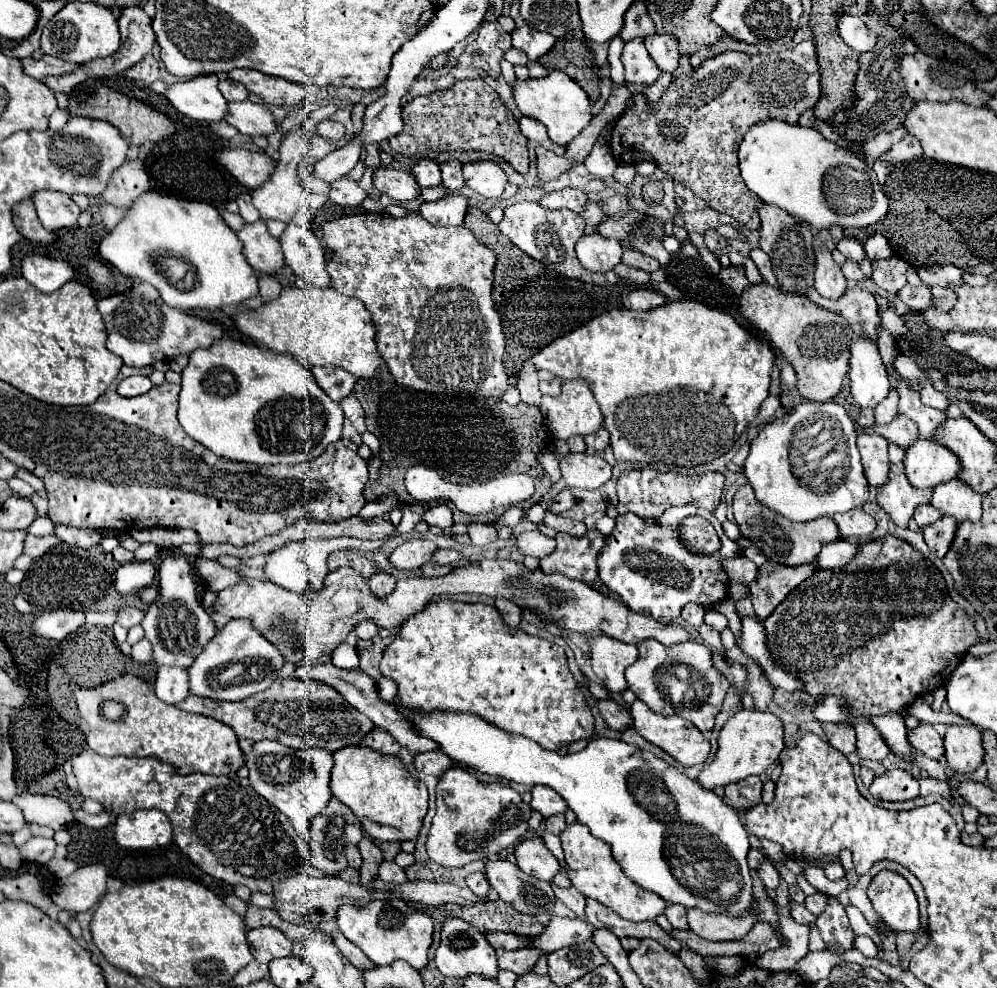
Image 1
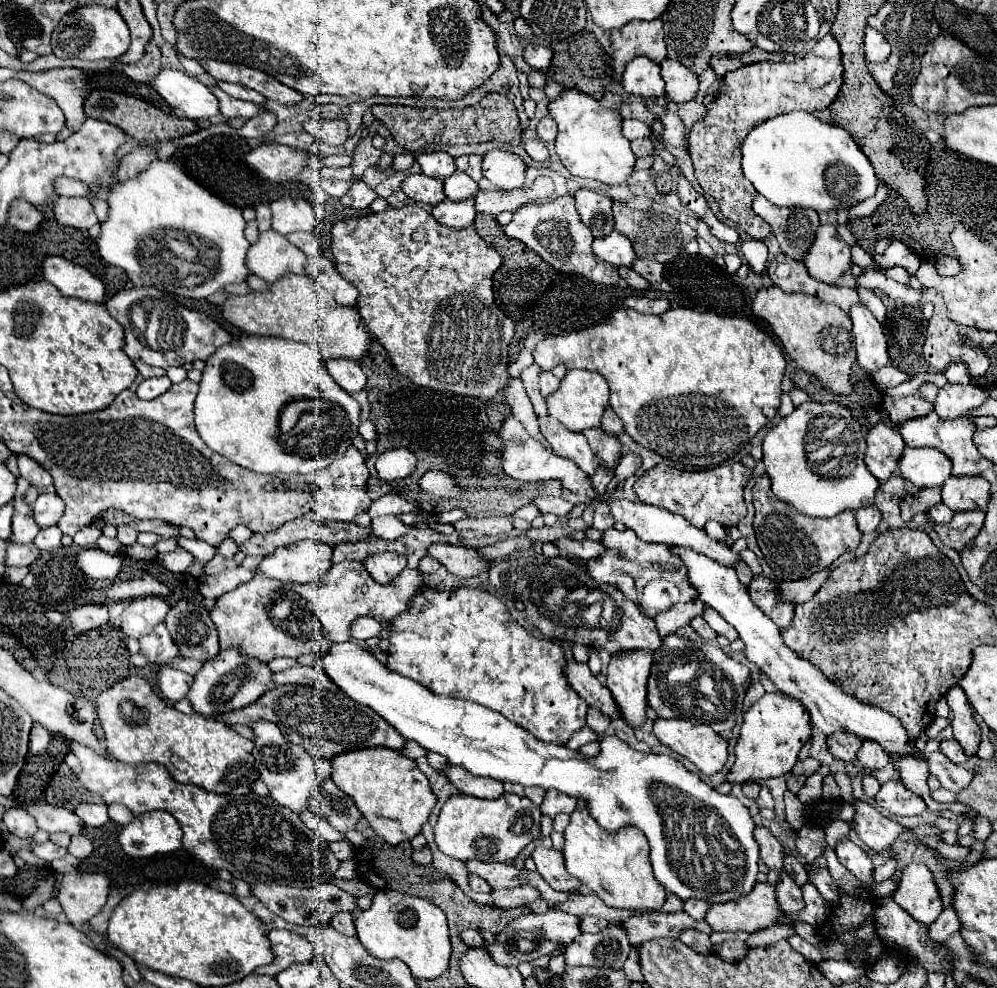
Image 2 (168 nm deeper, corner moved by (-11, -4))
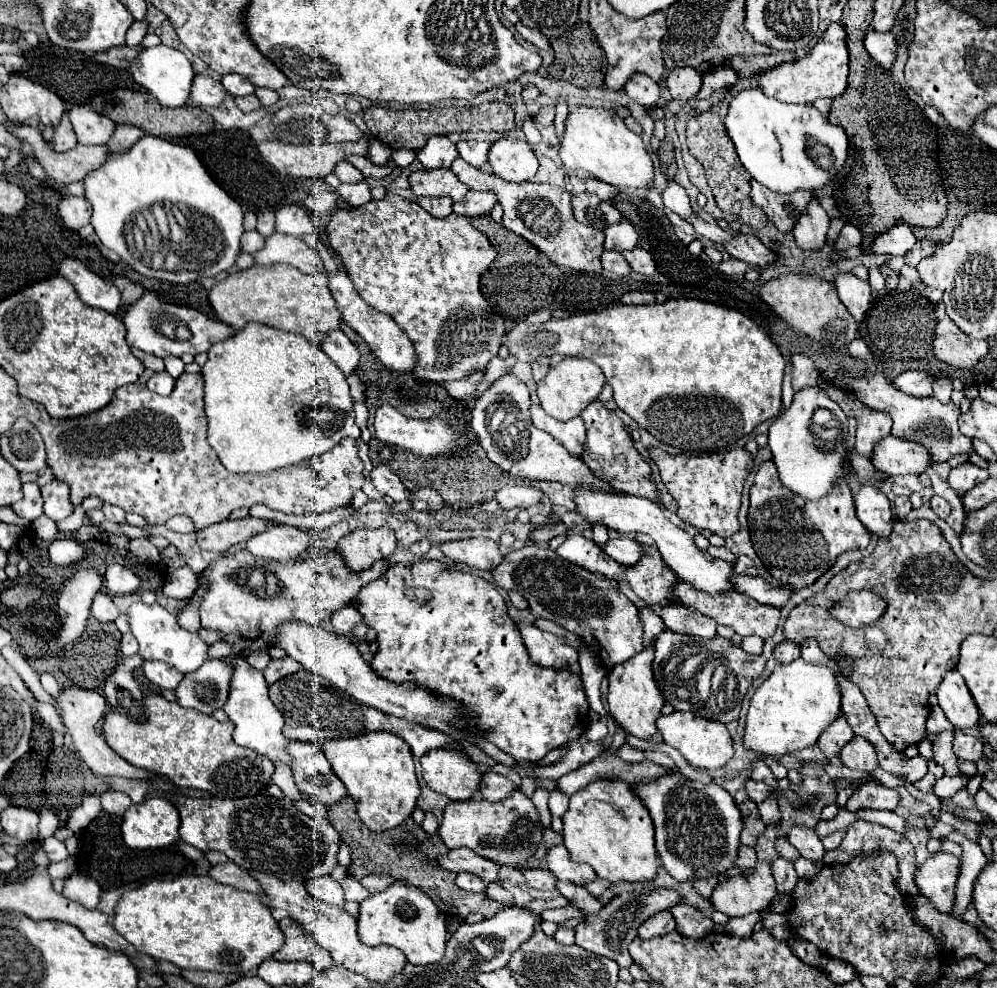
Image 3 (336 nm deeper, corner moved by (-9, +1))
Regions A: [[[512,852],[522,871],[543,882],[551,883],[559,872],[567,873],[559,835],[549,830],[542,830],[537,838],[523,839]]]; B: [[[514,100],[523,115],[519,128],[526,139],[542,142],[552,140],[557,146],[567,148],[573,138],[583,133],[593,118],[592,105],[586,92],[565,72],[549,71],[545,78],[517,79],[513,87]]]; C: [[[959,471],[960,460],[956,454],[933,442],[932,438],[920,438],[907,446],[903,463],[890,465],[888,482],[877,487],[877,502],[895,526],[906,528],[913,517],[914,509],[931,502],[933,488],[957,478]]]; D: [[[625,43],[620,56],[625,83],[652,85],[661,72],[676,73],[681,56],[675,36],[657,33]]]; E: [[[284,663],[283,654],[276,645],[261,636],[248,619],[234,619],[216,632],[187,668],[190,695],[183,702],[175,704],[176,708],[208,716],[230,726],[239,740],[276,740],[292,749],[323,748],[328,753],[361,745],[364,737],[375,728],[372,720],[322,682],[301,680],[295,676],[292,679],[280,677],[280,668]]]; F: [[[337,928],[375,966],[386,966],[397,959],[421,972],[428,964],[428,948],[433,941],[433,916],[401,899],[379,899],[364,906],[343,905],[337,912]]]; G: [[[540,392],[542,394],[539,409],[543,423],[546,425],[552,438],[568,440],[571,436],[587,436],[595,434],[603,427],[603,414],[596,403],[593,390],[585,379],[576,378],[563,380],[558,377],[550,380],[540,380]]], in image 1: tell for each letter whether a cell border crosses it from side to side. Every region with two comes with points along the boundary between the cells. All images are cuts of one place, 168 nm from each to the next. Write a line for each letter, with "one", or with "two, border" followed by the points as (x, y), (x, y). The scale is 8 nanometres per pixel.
A: two, border (539, 836), (545, 847), (557, 859), (561, 871)
B: two, border (523, 115), (537, 119), (545, 127), (549, 138)
C: two, border (903, 463), (905, 477), (914, 487), (932, 489)
D: two, border (644, 39), (643, 44), (647, 53), (661, 71)
E: two, border (279, 677), (267, 688), (236, 701), (216, 700), (198, 695), (190, 695)
F: one
G: two, border (562, 381), (557, 395), (542, 395)

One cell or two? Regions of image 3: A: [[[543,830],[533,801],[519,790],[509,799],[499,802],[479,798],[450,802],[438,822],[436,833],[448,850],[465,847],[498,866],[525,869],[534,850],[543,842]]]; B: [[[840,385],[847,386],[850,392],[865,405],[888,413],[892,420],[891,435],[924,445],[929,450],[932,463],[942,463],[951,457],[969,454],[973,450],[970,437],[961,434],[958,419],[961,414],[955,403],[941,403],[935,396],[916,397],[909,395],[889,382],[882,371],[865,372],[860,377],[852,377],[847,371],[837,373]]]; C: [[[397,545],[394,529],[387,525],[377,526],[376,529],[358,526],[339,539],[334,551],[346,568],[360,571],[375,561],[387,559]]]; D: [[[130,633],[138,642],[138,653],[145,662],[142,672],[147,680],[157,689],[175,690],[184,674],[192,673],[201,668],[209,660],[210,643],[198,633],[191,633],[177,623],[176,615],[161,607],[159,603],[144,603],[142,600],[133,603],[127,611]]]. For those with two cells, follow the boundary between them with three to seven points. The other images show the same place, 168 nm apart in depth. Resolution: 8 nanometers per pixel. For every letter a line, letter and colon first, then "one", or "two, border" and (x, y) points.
A: one
B: one
C: one
D: two, border (145, 660), (162, 660), (183, 674)

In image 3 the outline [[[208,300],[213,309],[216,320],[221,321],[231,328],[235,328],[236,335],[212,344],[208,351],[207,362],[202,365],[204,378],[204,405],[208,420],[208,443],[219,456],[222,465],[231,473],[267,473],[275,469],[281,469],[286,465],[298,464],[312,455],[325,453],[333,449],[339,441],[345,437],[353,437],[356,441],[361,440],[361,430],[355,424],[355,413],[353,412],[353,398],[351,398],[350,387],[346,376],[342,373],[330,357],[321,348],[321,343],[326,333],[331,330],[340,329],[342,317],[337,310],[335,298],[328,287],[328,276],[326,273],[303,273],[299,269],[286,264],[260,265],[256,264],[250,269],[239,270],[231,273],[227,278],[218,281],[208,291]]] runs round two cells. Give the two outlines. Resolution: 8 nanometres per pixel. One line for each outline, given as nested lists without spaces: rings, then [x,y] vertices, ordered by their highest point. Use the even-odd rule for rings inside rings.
[[[286,264],[260,265],[231,273],[208,291],[208,300],[216,320],[236,331],[250,322],[299,334],[319,345],[326,333],[340,329],[342,317],[328,287],[326,273],[303,273]]]
[[[250,322],[236,335],[212,344],[202,375],[208,443],[231,473],[267,473],[325,453],[345,437],[361,440],[346,376],[321,345],[307,337]]]

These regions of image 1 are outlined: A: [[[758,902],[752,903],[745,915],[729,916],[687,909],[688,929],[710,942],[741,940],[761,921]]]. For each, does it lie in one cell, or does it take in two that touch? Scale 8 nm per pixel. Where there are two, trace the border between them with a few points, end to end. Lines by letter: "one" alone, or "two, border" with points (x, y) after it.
A: one

